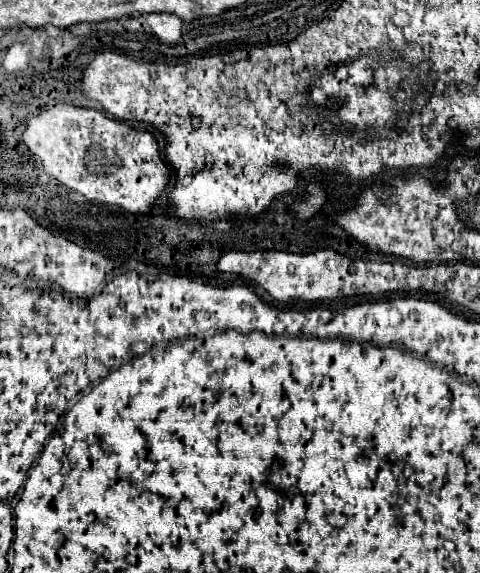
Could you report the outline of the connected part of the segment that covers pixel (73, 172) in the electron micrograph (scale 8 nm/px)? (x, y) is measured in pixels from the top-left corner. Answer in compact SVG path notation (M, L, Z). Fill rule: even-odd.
M56 104L50 110L44 110L38 116L32 116L22 134L22 142L28 150L40 158L44 172L56 178L60 184L68 186L74 192L84 194L88 200L98 200L106 204L120 206L130 212L146 214L158 194L166 188L168 168L158 156L158 142L150 132L136 132L120 120L104 116L104 112L92 108L78 108L72 104Z

